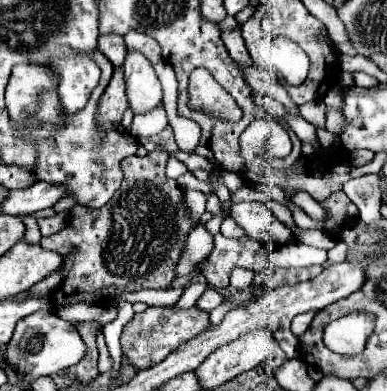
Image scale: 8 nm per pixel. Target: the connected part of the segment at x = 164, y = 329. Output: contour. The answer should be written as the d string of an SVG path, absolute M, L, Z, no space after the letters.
M148 308L142 314L136 314L132 322L122 332L122 350L128 356L128 362L136 370L146 370L162 362L170 352L174 352L186 340L198 336L210 324L210 314L198 308Z

